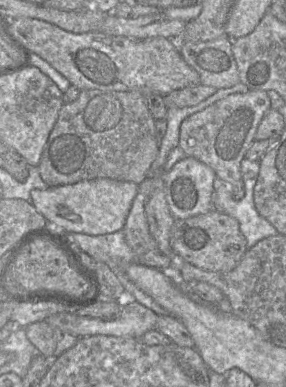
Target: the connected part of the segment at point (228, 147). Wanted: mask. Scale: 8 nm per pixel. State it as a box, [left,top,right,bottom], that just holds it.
[179,90,270,200]

